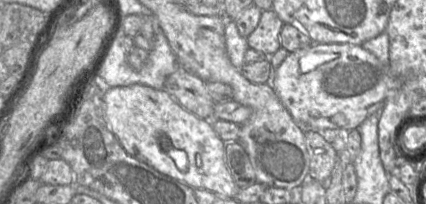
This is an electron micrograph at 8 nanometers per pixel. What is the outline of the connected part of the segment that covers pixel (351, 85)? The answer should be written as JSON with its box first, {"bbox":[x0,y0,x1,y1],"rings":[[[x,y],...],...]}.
{"bbox":[272,43,398,130],"rings":[[[312,43],[310,47],[305,47],[294,52],[291,52],[286,56],[284,61],[280,64],[280,66],[275,71],[274,80],[272,82],[272,89],[276,93],[278,99],[283,104],[283,106],[287,109],[293,120],[302,126],[304,129],[314,129],[314,130],[353,130],[357,129],[361,123],[370,115],[376,113],[381,110],[384,102],[387,97],[396,91],[398,88],[398,81],[393,75],[390,73],[389,64],[382,64],[376,56],[367,50],[363,49],[361,45],[354,45],[348,43]]]}

